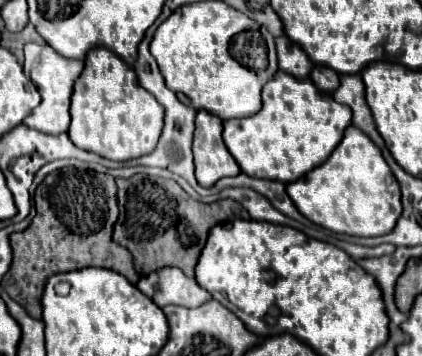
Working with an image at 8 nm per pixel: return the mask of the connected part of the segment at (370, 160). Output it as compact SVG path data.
M354 125L346 127L344 139L330 157L308 171L302 179L286 185L286 193L294 199L298 211L312 223L334 233L356 237L378 237L390 233L402 213L398 181L394 179L380 149Z

